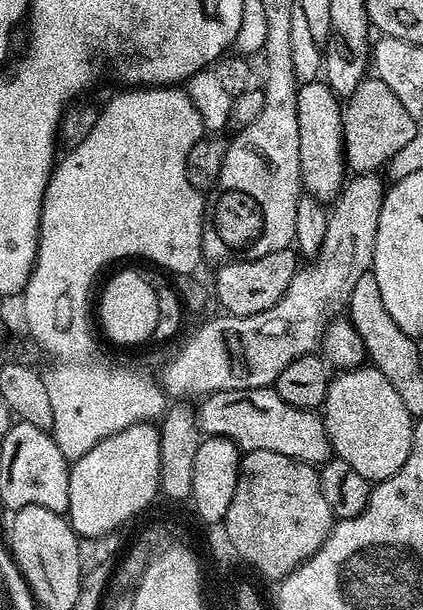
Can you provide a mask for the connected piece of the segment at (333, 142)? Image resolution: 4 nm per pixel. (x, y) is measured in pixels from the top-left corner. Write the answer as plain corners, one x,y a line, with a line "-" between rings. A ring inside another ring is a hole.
323,81
300,83
296,93
298,105
298,157
303,190
323,205
339,195
346,182
344,158
344,117
342,100

